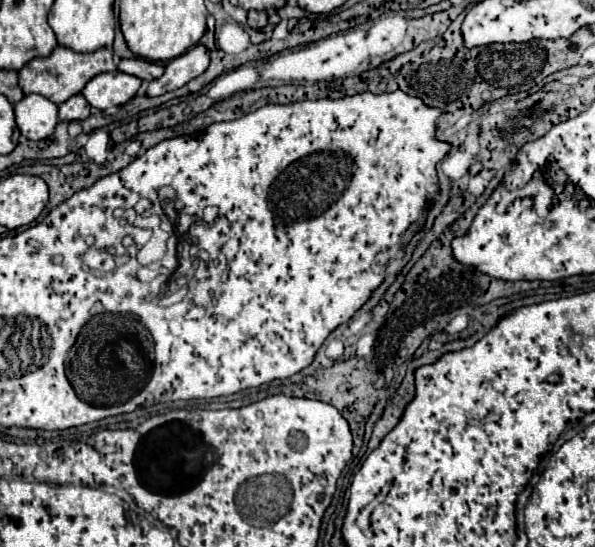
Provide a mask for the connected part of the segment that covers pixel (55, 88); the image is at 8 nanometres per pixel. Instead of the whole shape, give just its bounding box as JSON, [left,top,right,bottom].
[20,45,116,105]

